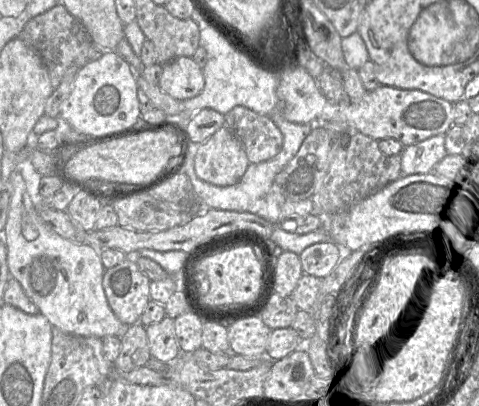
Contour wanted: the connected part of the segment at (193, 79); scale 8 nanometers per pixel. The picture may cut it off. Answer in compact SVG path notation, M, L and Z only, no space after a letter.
M178 57L162 66L158 87L174 99L184 101L203 90L202 69L192 57Z

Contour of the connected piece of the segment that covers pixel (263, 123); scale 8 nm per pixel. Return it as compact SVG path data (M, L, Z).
M236 106L224 117L224 126L240 140L249 163L268 161L281 151L283 135L269 116Z

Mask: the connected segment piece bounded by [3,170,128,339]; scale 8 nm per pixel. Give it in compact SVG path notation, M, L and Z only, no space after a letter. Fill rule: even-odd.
M14 170L6 185L10 194L8 217L3 231L7 265L11 277L22 286L53 328L70 335L120 336L124 326L110 308L102 280L105 268L99 250L88 243L74 243L55 233L38 214L27 192L24 179Z

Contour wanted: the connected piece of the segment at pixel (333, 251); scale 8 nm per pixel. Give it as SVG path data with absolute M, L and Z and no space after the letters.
M324 241L308 246L299 255L303 273L324 278L340 262L344 251L333 241Z

